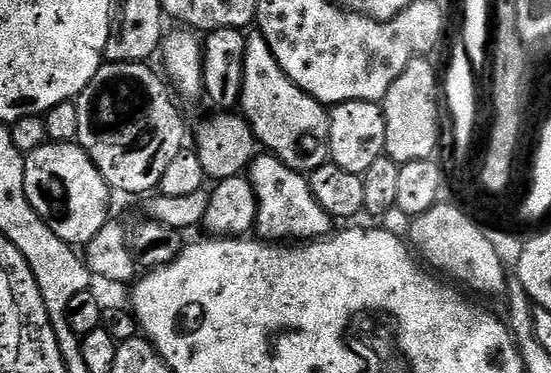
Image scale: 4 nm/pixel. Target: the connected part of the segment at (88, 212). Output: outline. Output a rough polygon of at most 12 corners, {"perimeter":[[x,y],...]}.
{"perimeter":[[74,142],[25,155],[24,192],[60,240],[85,247],[112,191]]}

